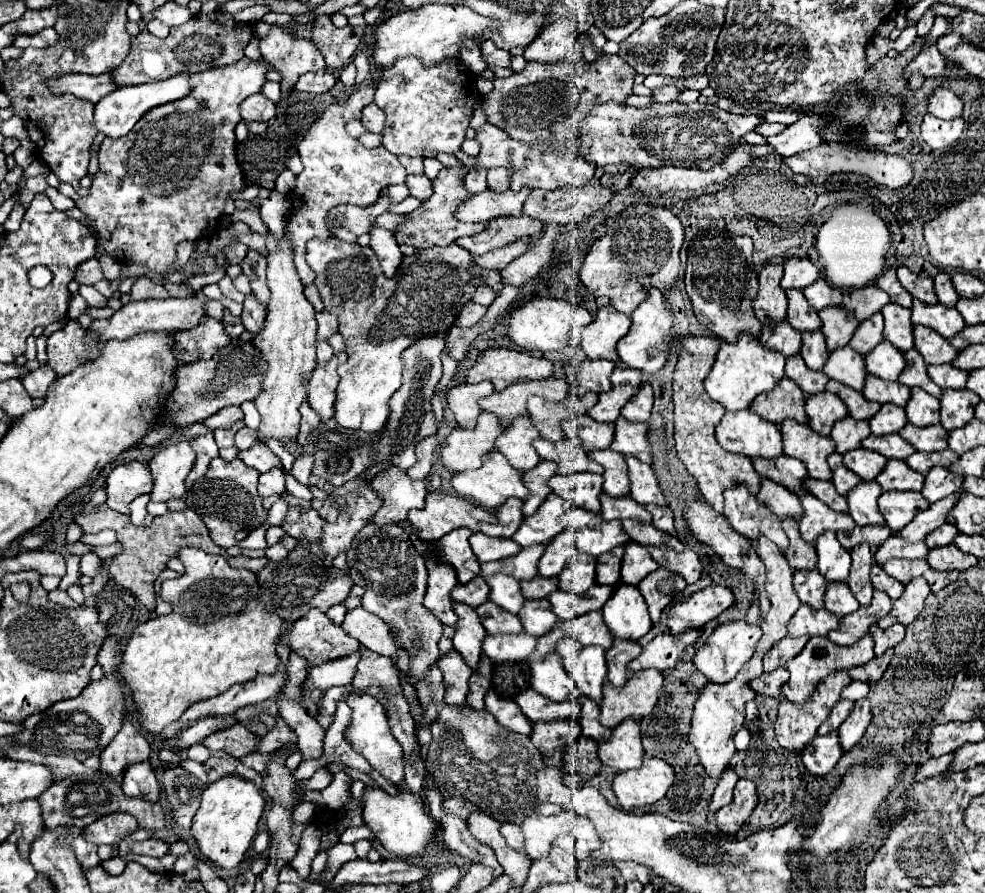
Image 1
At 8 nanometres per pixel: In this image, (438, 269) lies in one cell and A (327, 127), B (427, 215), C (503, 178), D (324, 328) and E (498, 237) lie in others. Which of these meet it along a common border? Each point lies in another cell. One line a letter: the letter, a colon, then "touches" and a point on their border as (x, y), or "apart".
A: touches (306, 253)
B: touches (436, 245)
C: apart
D: touches (333, 315)
E: touches (464, 248)

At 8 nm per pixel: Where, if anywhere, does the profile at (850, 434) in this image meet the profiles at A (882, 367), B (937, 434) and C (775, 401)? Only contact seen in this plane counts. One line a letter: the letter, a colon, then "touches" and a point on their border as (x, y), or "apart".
A: apart
B: apart
C: apart

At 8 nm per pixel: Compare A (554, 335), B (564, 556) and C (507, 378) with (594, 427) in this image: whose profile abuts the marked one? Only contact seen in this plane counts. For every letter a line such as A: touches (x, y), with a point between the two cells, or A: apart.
A: apart
B: apart
C: apart

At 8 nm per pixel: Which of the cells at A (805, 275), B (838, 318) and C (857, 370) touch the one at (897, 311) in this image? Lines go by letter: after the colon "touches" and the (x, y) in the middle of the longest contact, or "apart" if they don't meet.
A: apart
B: apart
C: apart

